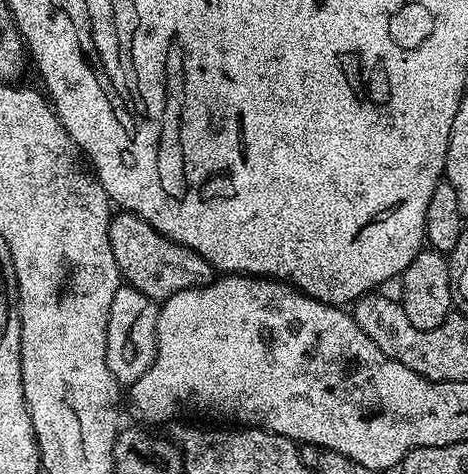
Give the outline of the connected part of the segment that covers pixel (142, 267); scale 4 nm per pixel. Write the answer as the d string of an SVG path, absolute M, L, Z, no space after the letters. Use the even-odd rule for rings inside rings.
M128 212L114 213L109 220L109 239L111 240L111 253L115 256L115 264L119 268L122 279L139 292L143 292L143 296L148 298L164 300L184 290L203 288L215 280L213 265L207 260L203 260L203 256L199 256L199 252L195 252L178 242L173 242L155 228L151 228L151 224L147 224L147 220L134 214Z

